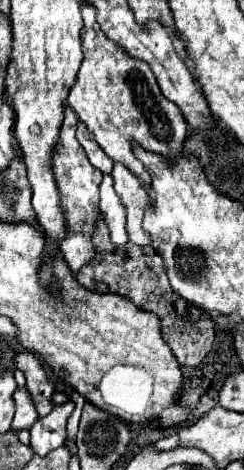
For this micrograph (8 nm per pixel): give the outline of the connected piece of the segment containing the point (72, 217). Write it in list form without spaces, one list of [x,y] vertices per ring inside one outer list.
[[[66,107],[66,119],[60,131],[60,141],[56,145],[54,163],[52,163],[56,183],[62,195],[62,207],[66,211],[66,223],[68,223],[68,237],[60,243],[60,249],[62,249],[64,261],[74,273],[78,273],[84,265],[88,265],[96,257],[96,249],[92,245],[92,229],[96,227],[96,217],[100,211],[98,209],[98,187],[102,181],[102,173],[90,165],[84,149],[74,137],[76,125],[78,125],[76,113],[70,107]]]

